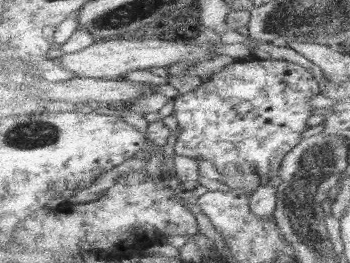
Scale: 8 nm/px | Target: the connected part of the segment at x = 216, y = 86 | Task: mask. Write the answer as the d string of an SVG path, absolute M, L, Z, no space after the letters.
M240 59L227 65L195 90L177 96L173 116L183 132L179 135L174 151L176 156L205 158L216 165L221 175L264 175L279 171L283 160L302 141L306 121L314 108L308 105L309 98L320 93L314 75L303 67L286 60Z

